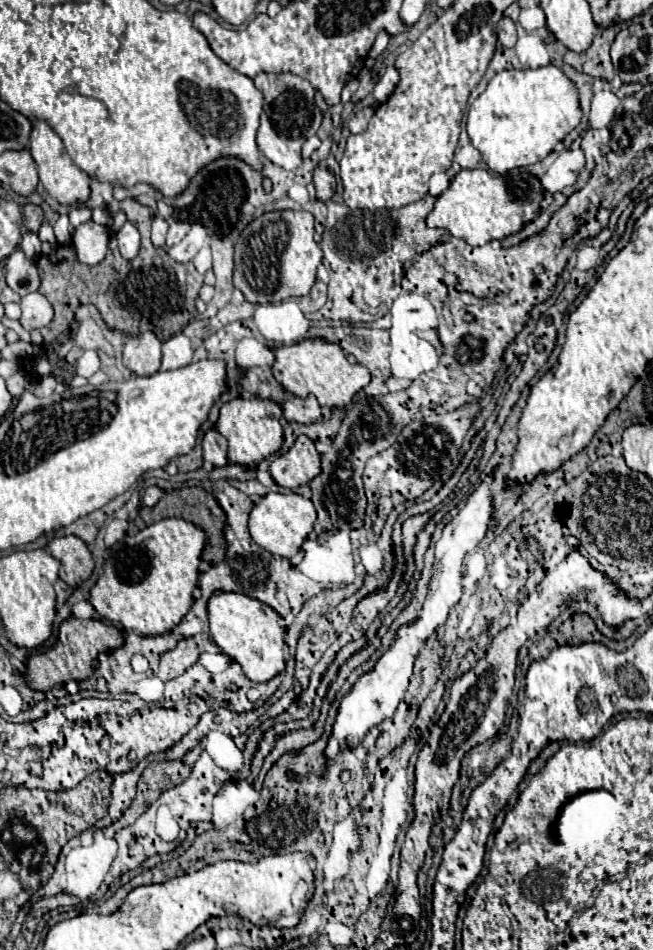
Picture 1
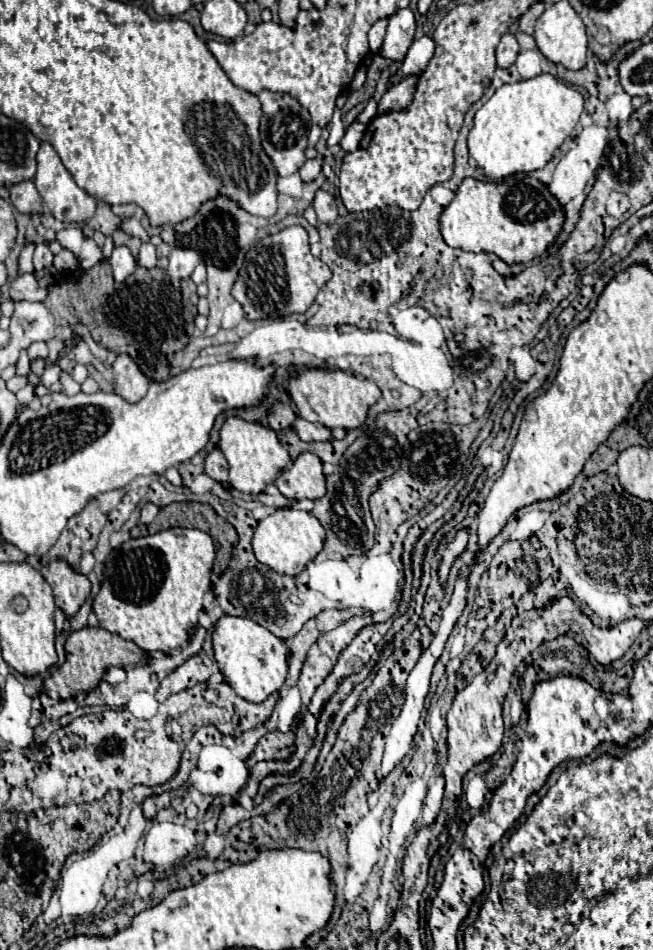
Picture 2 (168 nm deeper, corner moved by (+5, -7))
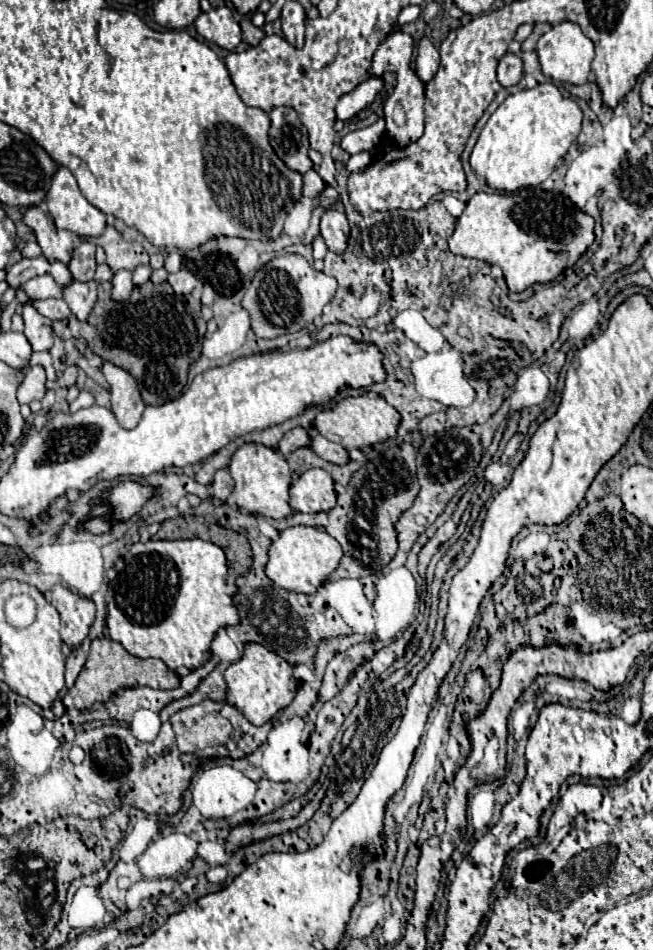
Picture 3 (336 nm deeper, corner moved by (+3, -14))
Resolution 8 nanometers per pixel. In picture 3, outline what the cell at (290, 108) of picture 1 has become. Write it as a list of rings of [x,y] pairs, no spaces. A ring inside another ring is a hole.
[[[275,108],[269,112],[271,118],[271,130],[269,140],[277,156],[291,168],[301,174],[313,168],[313,162],[309,158],[309,140],[307,140],[307,128],[301,124],[297,112],[293,108]]]

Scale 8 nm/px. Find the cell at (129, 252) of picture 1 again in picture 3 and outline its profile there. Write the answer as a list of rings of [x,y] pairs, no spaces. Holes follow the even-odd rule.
[[[121,270],[121,272],[117,272],[115,276],[113,276],[113,300],[115,302],[125,302],[127,300],[127,296],[131,294],[131,290],[133,290],[133,282],[131,282],[131,272],[129,270]]]

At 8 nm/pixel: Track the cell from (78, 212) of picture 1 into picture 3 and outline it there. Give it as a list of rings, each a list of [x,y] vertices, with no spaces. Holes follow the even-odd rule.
[[[87,240],[75,248],[71,262],[68,264],[69,271],[73,274],[73,280],[87,282],[94,278],[97,268],[95,251],[96,246]]]

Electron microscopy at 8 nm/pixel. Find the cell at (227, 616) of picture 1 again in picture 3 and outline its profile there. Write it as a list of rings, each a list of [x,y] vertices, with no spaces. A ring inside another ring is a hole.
[[[247,644],[241,660],[233,662],[225,670],[225,682],[229,686],[229,692],[235,698],[237,710],[253,724],[263,726],[269,722],[277,712],[287,708],[291,700],[297,694],[297,680],[293,676],[291,664],[287,664],[281,656],[275,652],[269,652],[261,644]]]

